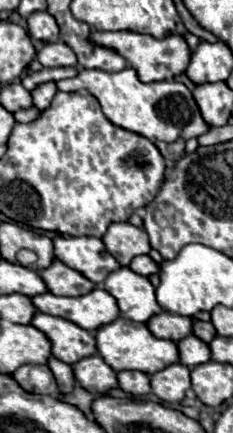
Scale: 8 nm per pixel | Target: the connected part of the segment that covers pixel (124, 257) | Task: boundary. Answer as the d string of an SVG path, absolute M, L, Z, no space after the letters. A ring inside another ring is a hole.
M130 222L122 224L112 224L108 232L104 234L102 242L106 244L106 250L122 264L128 266L132 258L148 254L150 252L150 242L148 234L142 228L132 226Z

